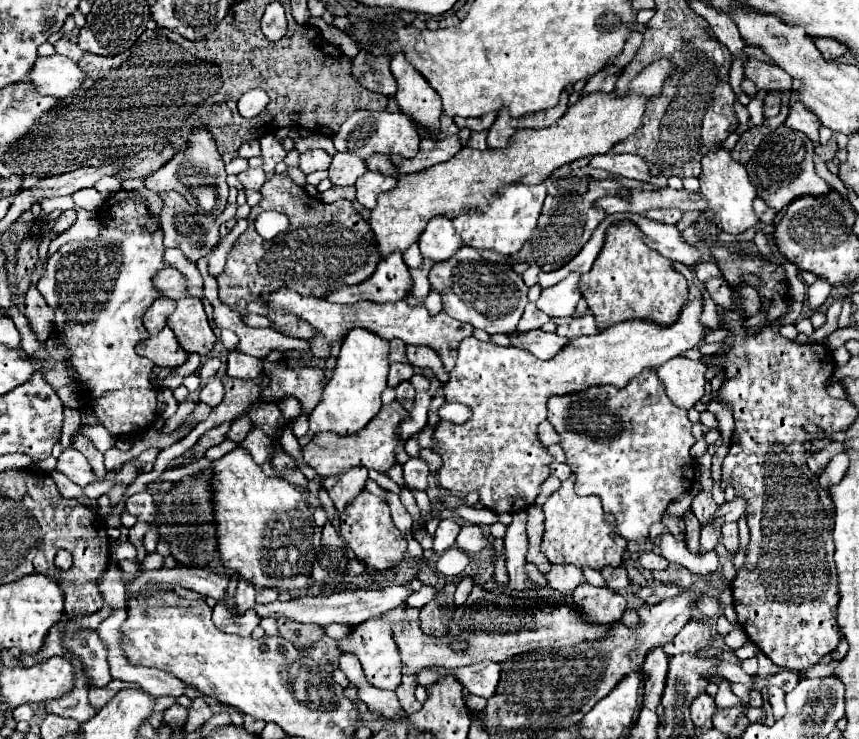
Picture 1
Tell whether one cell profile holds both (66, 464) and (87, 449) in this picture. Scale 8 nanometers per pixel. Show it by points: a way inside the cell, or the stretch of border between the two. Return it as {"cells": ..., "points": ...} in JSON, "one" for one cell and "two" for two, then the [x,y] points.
{"cells":"two","points":[[71,446],[86,457],[92,466],[92,471],[101,480]]}

